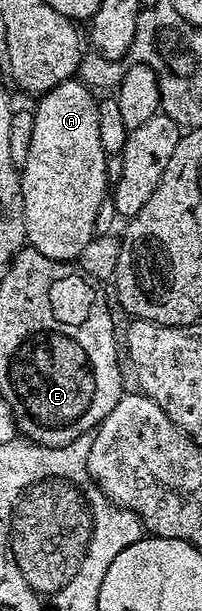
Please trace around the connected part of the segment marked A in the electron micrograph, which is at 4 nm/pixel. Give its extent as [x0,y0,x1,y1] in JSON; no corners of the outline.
[20,79,108,262]

